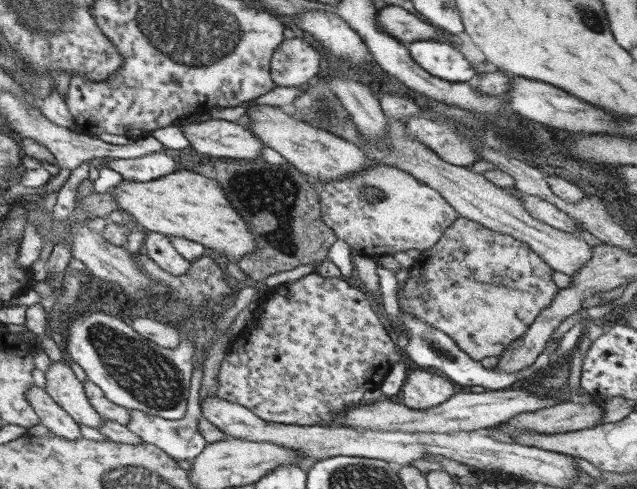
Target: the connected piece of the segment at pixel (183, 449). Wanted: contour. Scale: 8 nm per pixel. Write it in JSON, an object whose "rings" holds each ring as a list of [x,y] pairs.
{"rings":[[[201,354],[201,362],[195,366],[190,376],[190,387],[188,390],[186,411],[179,420],[165,420],[157,416],[151,416],[137,410],[127,410],[129,413],[129,421],[126,427],[133,434],[136,435],[142,443],[156,446],[165,455],[170,457],[173,461],[186,460],[192,461],[195,459],[201,450],[203,450],[206,443],[203,441],[201,434],[198,432],[198,420],[201,415],[201,407],[199,407],[198,390],[201,384],[201,375],[203,375],[203,354]]]}

